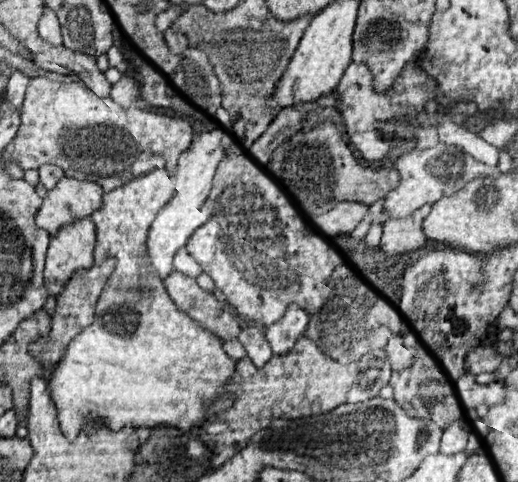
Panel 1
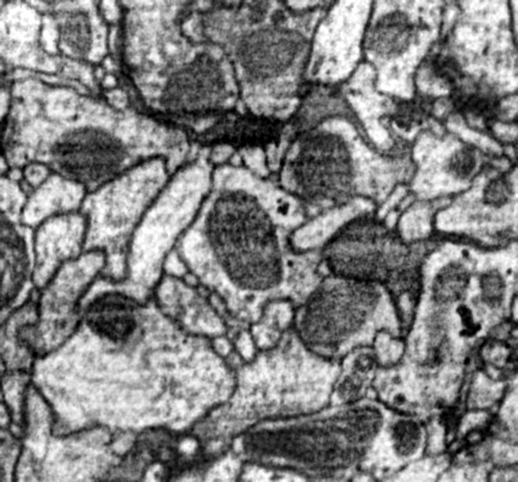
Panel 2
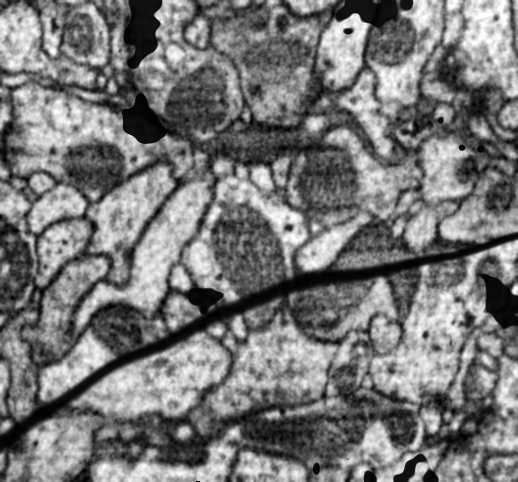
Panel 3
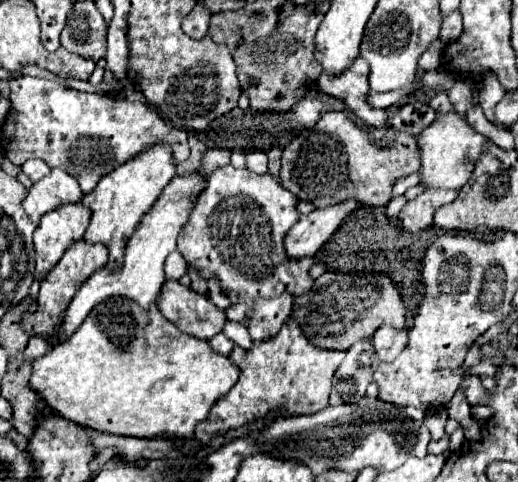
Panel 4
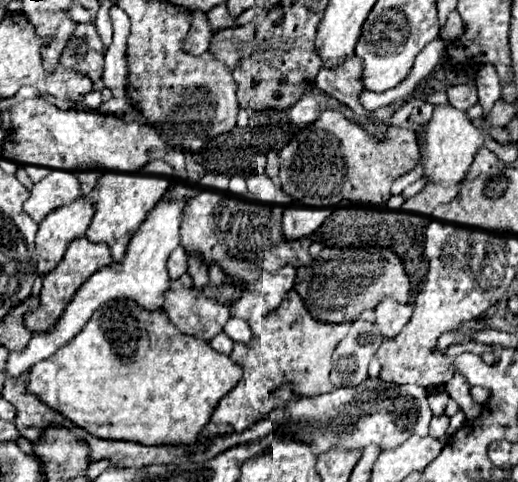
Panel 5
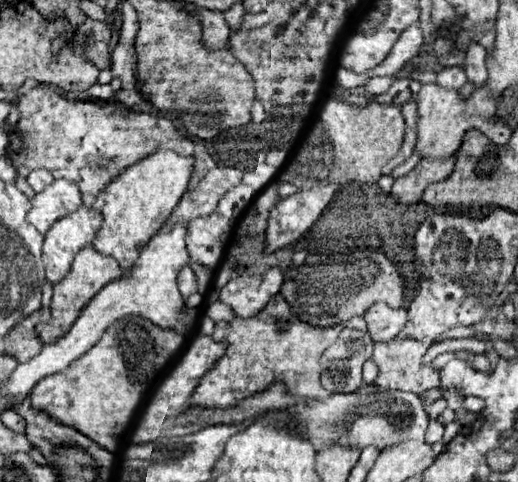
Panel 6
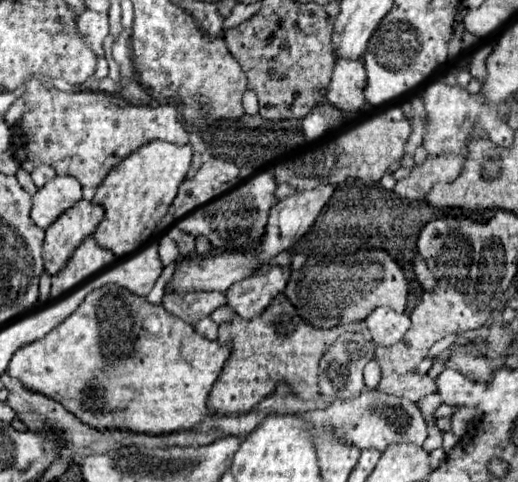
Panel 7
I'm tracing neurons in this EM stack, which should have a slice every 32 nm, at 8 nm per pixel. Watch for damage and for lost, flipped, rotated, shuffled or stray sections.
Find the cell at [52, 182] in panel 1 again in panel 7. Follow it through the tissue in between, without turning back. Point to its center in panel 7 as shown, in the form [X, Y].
[42, 176]

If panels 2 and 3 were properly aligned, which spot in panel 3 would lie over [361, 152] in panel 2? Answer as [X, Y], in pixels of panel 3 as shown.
[366, 166]

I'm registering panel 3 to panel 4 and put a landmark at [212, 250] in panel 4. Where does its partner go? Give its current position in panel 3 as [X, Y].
[218, 266]

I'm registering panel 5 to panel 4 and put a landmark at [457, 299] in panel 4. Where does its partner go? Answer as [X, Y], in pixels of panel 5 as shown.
[458, 277]

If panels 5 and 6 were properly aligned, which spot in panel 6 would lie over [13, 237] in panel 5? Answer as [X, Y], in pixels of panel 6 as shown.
[18, 249]

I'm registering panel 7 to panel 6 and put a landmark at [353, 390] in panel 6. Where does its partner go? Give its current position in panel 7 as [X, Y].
[352, 395]

